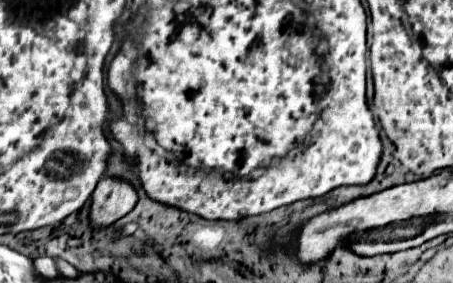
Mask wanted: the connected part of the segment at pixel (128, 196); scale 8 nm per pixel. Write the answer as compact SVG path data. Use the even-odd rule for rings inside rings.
M104 177L96 185L92 193L92 205L90 205L90 225L92 229L102 229L124 215L132 211L136 205L138 195L132 185L114 179L114 177Z

